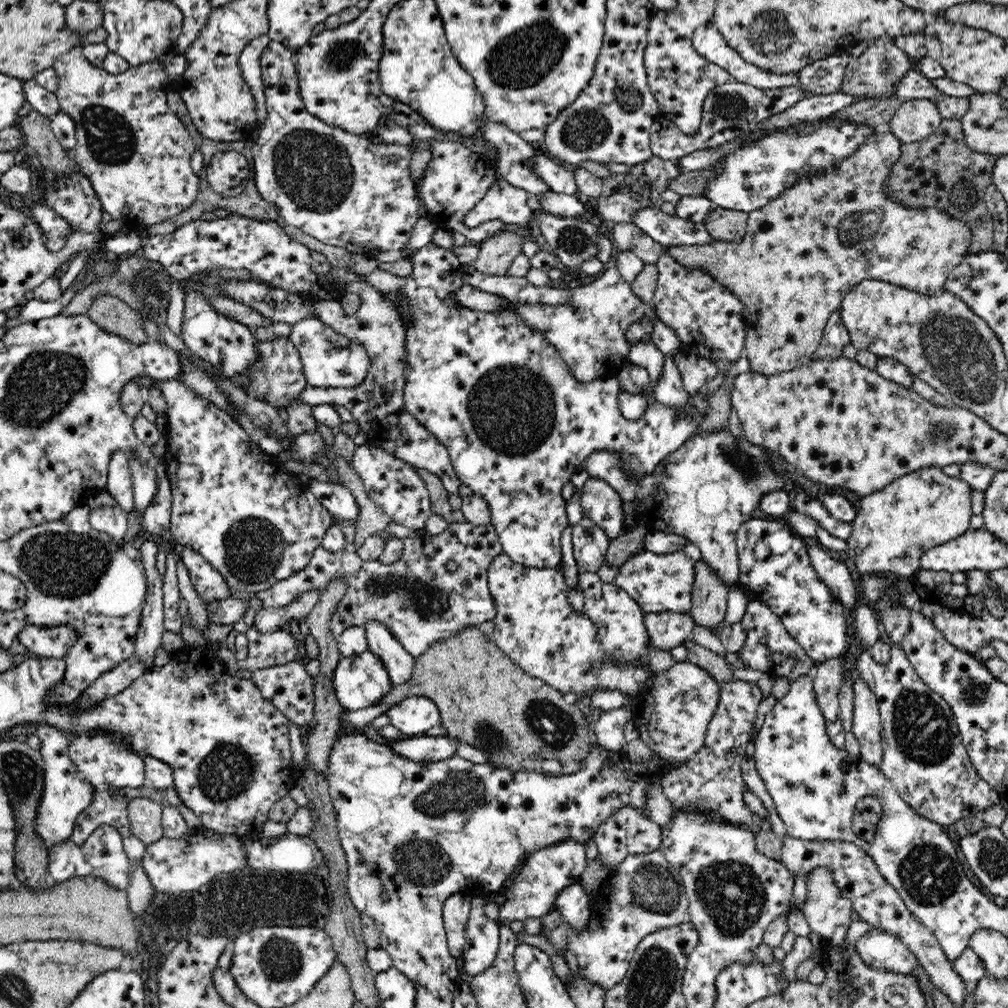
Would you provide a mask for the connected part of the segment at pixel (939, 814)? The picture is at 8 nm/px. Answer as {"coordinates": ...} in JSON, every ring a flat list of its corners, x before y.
{"coordinates":[[898,646,893,647,889,662,883,665,876,663,869,651,862,652,858,659,857,673,868,683,878,701,883,748,879,767,893,782,900,797,920,816,944,826,955,824,964,817,979,816,989,806,1000,803,1002,796,976,772,950,705,924,684,908,661,906,652]]}

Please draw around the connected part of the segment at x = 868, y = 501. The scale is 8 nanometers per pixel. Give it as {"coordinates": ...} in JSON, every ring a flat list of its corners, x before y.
{"coordinates":[[930,466,904,474,882,490,866,495,861,501,858,516,851,523,851,536,848,537,847,556,852,558,858,572,892,572,900,578,910,578,920,569,920,558,931,550,958,538,970,529,974,515,971,507,973,488,959,476,944,474,938,466]]}

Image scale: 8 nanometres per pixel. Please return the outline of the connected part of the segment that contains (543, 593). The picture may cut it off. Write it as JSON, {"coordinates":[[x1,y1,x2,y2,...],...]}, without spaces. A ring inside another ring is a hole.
{"coordinates":[[502,552,488,568,487,572,488,583,489,583,489,591,491,592,491,596,495,600,496,605,496,616,493,619,495,623,494,632,492,637,490,638,497,648,500,648,506,656,508,656,512,663,516,664,516,667,522,669,526,674,533,676,534,678,542,679,548,686,560,691,566,698,571,701,575,701,580,704,580,701,586,697,590,697,597,690,618,690,622,695,626,695,626,697,632,699,638,699,638,694,640,692,646,690,654,681,655,678,660,674,660,672,654,672,651,669,648,669,648,665,644,665,644,663,640,663,640,659,636,663,628,663,628,661,616,661,616,659,612,659,606,651,604,651,604,646,599,641,597,637,598,631,596,625,587,617,586,611,584,609,576,610,570,602,568,602,568,593,569,588,567,587,567,582,565,581,565,577,563,576,558,569,536,569,535,567,528,567,524,565,520,565,516,563,506,555,506,553]]}

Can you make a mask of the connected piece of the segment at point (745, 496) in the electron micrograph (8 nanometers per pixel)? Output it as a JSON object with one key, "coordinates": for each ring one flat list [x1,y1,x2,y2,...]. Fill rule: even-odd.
{"coordinates":[[726,428,707,435,690,437,678,450,663,458,649,474,637,483,630,481,620,469,616,453,596,451,581,466,589,476,607,482,623,498,637,506,639,523,647,523,656,531,689,539,700,551,702,559,712,567,726,585,739,580,740,558,737,531,754,518,760,498,784,486,784,476,771,470,768,450,752,444,745,437,734,438]]}

